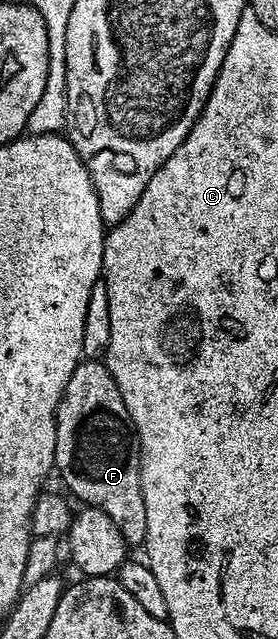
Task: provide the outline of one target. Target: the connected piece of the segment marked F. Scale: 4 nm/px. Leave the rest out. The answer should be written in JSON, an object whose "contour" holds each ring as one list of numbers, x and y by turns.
{"contour":[[90,357,77,365,59,406,59,436,57,437,57,471,63,474,67,487,80,499,80,504,99,507,121,529,128,544,142,544,147,538,149,517,143,496,143,446,135,432,135,422,121,397,121,389,106,362]]}

